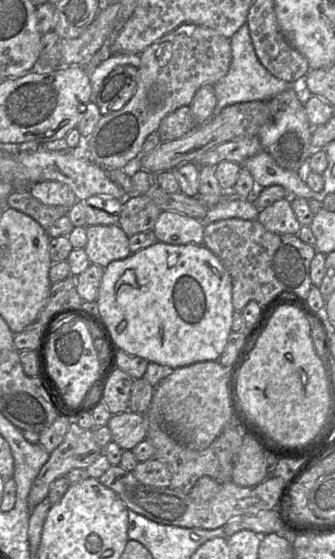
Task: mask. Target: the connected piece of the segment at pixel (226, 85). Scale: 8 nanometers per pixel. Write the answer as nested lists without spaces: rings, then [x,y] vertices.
[[[243,24],[232,36],[231,50],[232,61],[227,74],[214,84],[217,104],[215,113],[220,112],[227,106],[253,101],[269,101],[274,96],[293,88],[293,83],[280,80],[273,76],[259,61],[248,24]]]

